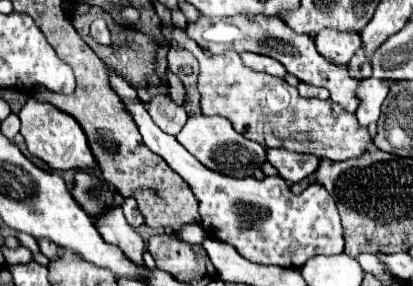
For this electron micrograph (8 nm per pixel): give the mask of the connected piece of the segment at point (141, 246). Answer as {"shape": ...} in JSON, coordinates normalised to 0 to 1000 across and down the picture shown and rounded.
{"shape":[[[295,727],[262,734],[228,783],[232,783],[242,825],[252,832],[252,846],[286,860],[305,888],[305,902],[315,902],[324,923],[349,923],[344,895],[354,881],[354,853],[349,853],[344,825],[305,776]]]}

